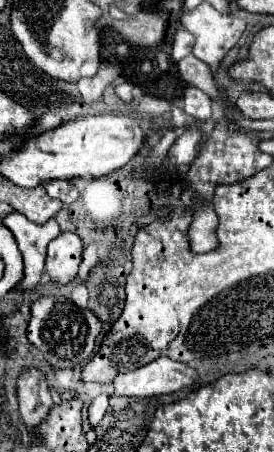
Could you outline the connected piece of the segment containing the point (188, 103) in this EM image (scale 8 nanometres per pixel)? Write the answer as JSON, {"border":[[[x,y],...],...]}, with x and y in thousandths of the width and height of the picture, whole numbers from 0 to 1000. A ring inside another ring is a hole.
{"border":[[[690,190],[682,204],[675,204],[675,217],[668,217],[668,243],[719,270],[755,270],[770,265],[770,252],[777,252],[777,239],[770,239],[770,217],[712,195],[712,190]]]}

